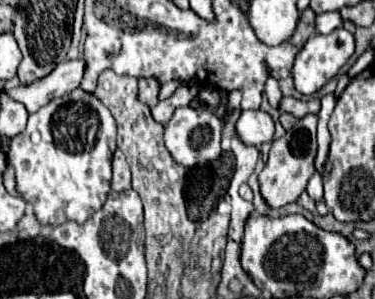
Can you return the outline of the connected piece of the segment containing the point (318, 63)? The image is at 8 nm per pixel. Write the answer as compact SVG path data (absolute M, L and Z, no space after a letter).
M338 28L330 34L314 34L308 38L308 42L302 46L294 60L294 84L296 90L310 96L316 90L320 90L330 78L338 74L338 70L350 60L354 54L354 36L346 28Z

